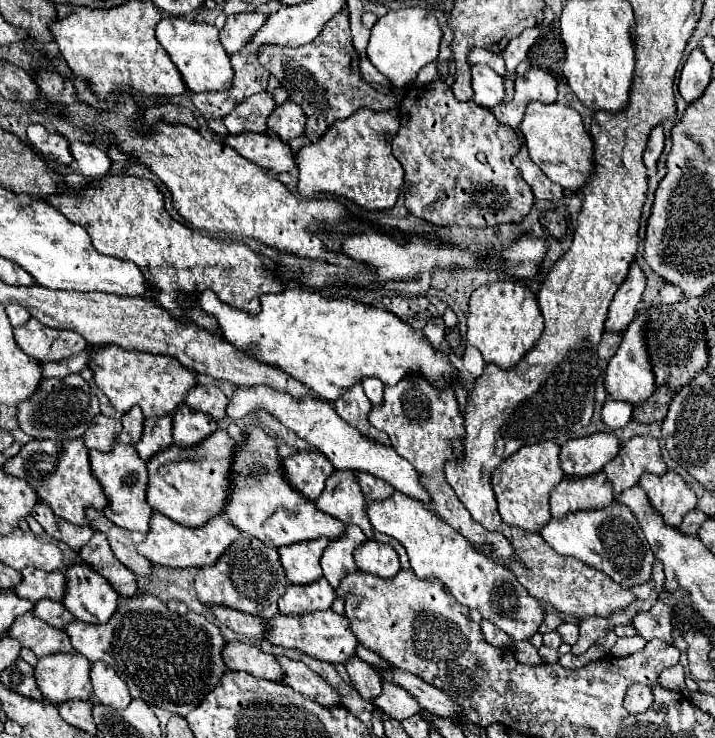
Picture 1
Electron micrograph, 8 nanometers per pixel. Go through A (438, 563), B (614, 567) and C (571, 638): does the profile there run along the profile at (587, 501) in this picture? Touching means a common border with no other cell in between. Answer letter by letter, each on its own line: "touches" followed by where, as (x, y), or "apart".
A: apart
B: touches (582, 509)
C: apart

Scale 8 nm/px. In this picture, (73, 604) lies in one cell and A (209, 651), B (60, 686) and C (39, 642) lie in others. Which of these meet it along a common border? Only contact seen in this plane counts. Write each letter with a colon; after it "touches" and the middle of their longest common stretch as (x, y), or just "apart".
A: touches (101, 622)
B: apart
C: apart

